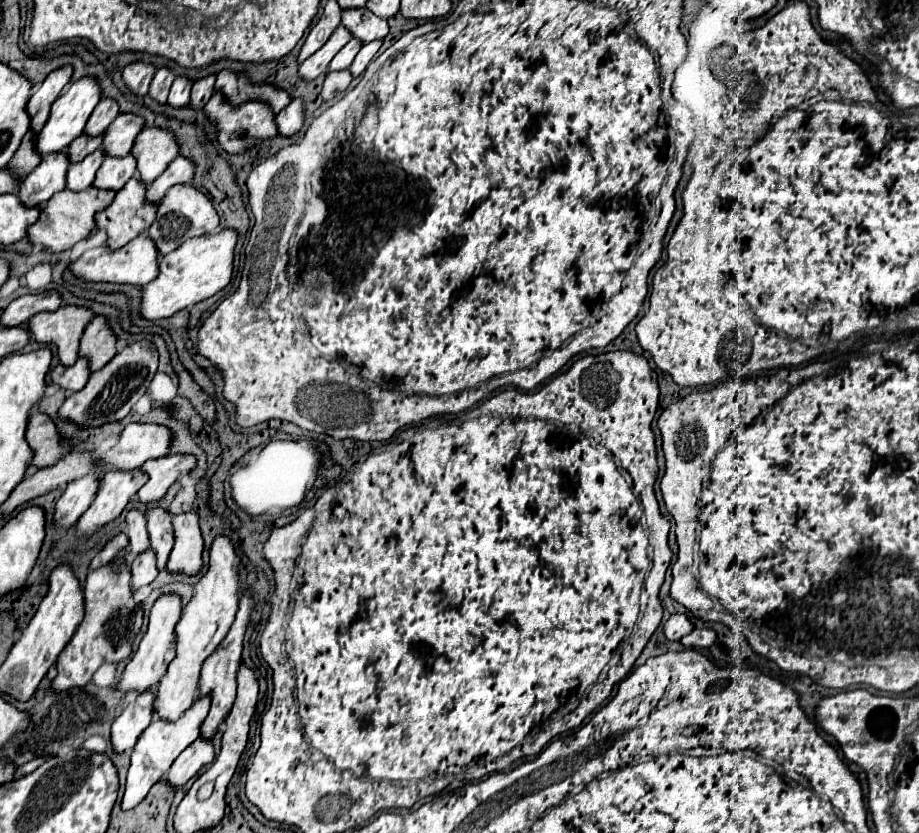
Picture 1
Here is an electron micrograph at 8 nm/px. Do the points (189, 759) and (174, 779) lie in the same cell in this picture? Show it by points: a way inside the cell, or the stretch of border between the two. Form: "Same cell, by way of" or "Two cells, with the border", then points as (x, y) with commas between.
Same cell, by way of (183, 769)

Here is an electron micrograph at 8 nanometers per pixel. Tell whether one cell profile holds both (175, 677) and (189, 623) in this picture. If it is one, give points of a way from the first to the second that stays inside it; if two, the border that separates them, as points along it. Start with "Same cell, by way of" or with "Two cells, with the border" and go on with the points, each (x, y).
Same cell, by way of (187, 650)

